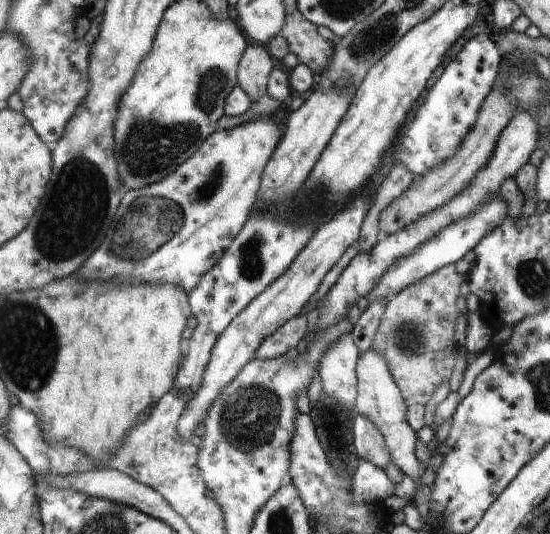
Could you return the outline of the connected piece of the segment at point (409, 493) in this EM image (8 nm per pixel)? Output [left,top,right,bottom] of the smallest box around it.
[353,459,415,504]

